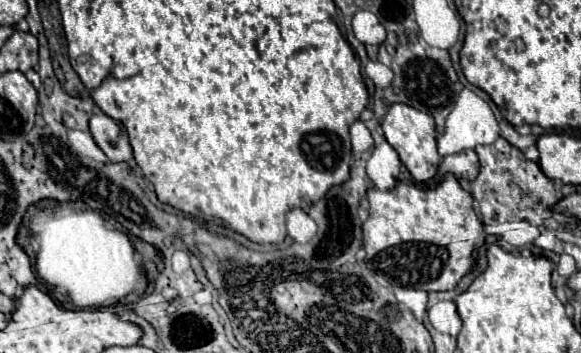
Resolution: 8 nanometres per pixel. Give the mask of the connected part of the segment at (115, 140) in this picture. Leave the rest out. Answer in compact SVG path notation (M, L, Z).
M95 113L89 121L89 129L109 161L129 161L133 157L123 123L107 117L105 113Z

